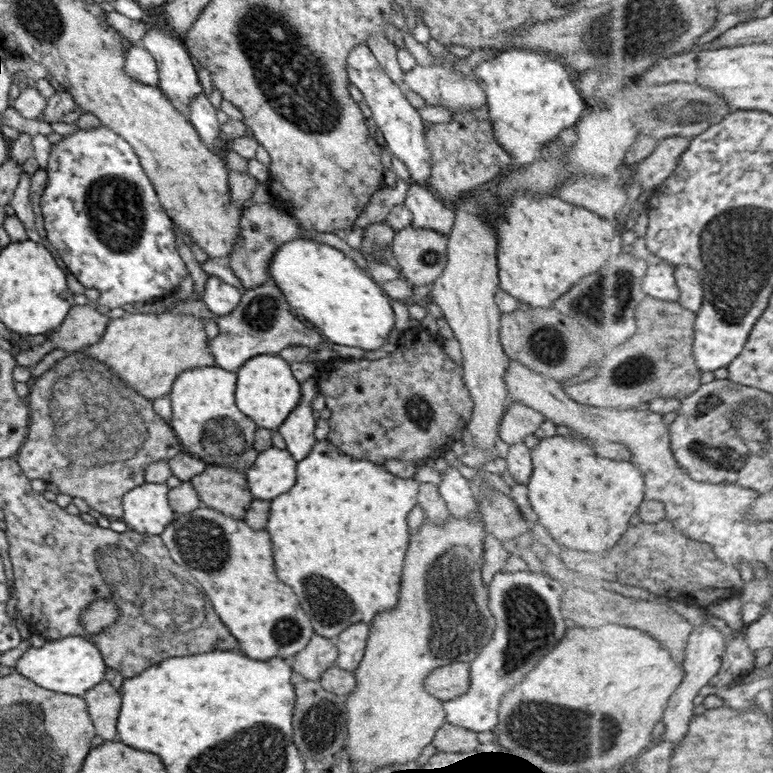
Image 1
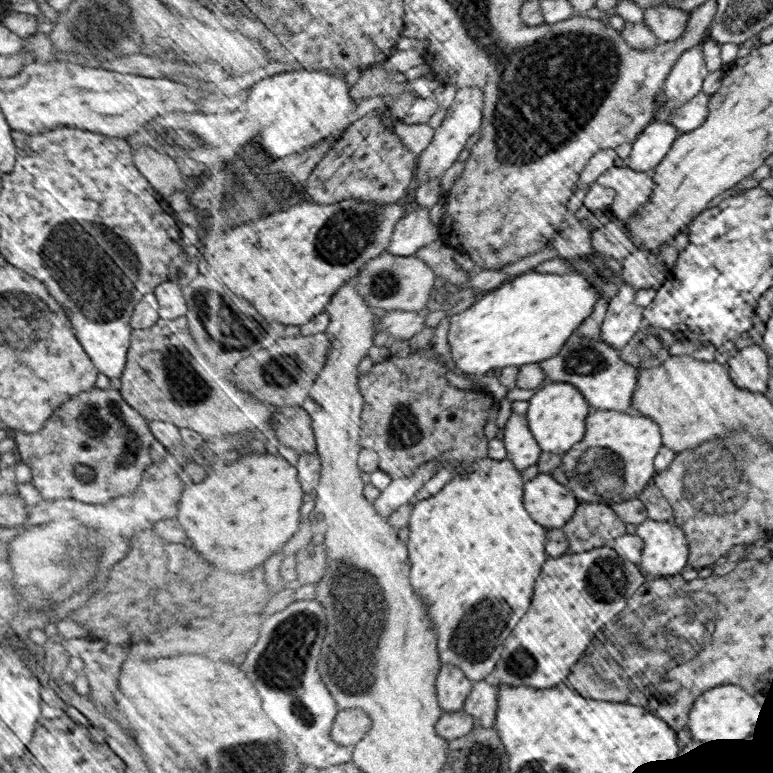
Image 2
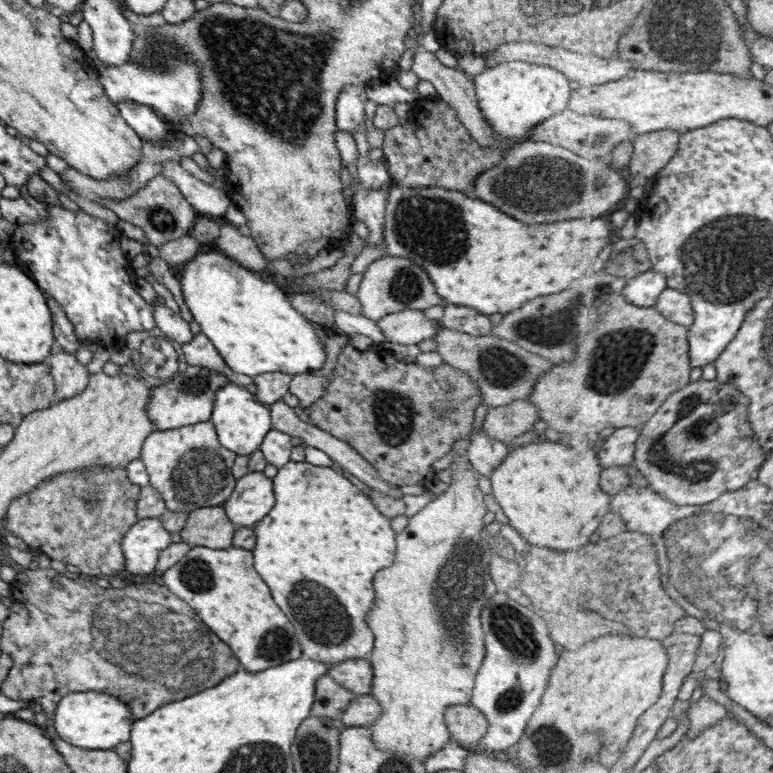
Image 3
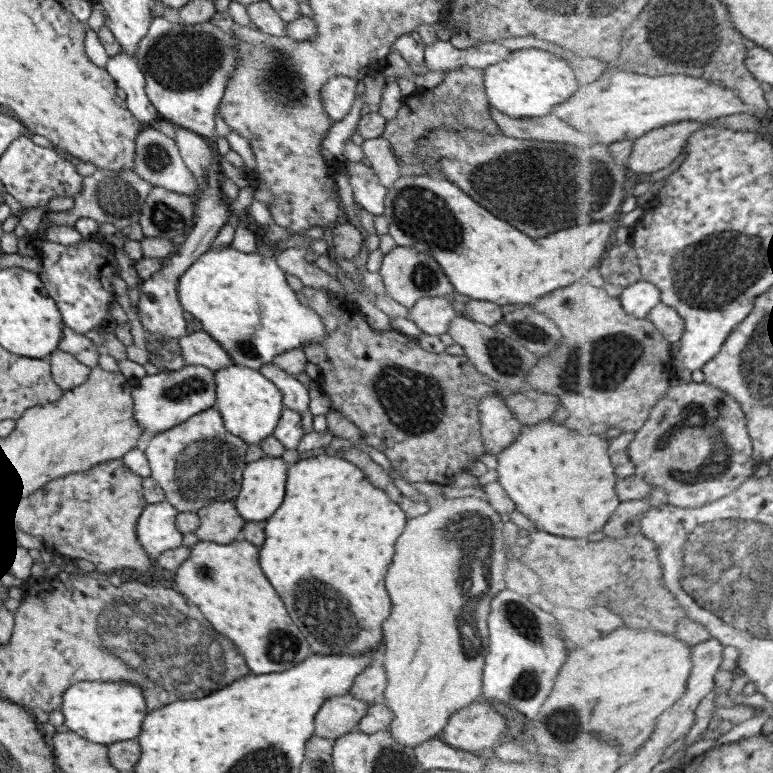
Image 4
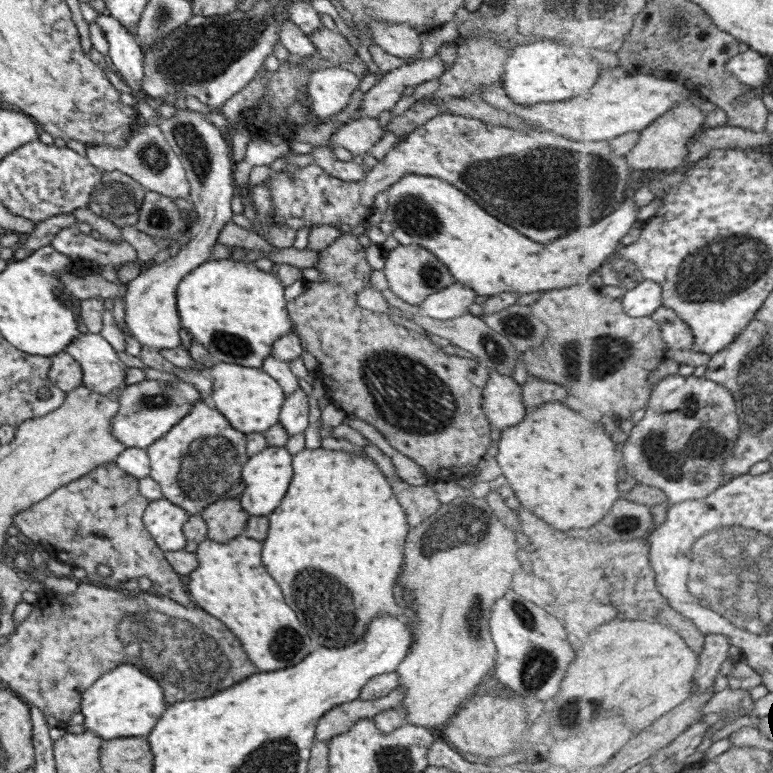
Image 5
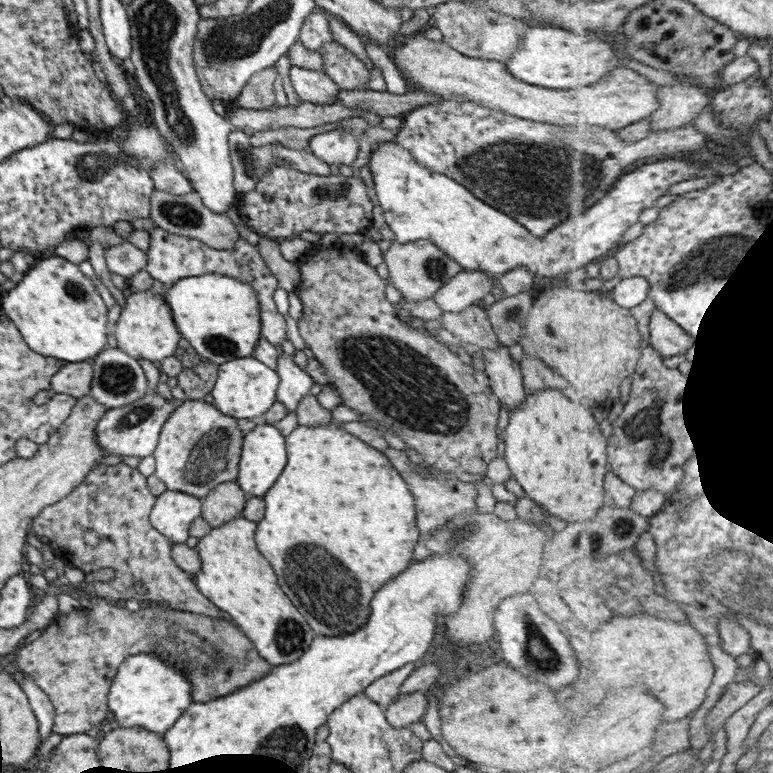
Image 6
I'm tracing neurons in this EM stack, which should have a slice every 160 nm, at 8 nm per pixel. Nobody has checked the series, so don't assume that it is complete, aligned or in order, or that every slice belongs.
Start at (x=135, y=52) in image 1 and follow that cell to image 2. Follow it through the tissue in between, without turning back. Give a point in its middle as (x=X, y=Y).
(x=692, y=114)

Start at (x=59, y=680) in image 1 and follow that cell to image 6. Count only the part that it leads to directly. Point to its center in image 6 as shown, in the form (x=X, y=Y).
(x=145, y=692)

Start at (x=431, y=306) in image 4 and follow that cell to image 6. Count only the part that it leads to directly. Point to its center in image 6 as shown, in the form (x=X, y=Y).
(x=466, y=288)

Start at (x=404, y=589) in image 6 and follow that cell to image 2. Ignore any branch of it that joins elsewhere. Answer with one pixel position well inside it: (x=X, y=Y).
(x=576, y=766)

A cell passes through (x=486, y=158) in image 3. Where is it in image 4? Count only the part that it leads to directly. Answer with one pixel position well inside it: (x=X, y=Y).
(x=459, y=102)

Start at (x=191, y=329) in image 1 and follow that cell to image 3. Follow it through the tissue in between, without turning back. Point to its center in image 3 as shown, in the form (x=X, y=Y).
(x=107, y=424)

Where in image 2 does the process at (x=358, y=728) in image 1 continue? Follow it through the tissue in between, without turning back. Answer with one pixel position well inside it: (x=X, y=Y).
(x=378, y=652)

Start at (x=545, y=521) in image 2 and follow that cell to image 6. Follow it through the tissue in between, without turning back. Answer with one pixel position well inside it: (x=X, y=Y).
(x=261, y=459)

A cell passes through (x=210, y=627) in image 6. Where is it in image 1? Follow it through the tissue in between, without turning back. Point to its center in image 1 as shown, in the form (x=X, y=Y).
(x=61, y=565)

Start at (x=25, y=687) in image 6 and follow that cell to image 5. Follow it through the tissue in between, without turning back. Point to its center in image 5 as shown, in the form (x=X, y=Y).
(x=44, y=771)

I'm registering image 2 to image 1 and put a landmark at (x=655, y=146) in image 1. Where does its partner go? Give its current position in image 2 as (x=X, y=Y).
(x=174, y=169)

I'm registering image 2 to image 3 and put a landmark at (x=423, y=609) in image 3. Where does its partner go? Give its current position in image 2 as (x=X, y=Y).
(x=377, y=615)

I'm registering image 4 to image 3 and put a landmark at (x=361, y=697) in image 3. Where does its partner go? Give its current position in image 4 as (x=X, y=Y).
(x=361, y=706)

